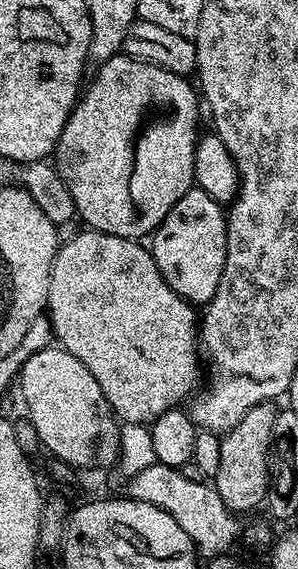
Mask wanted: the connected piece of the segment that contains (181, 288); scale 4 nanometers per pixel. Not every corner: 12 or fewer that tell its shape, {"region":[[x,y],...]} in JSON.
{"region":[[194,186],[151,233],[167,286],[208,304],[227,258],[226,209]]}

